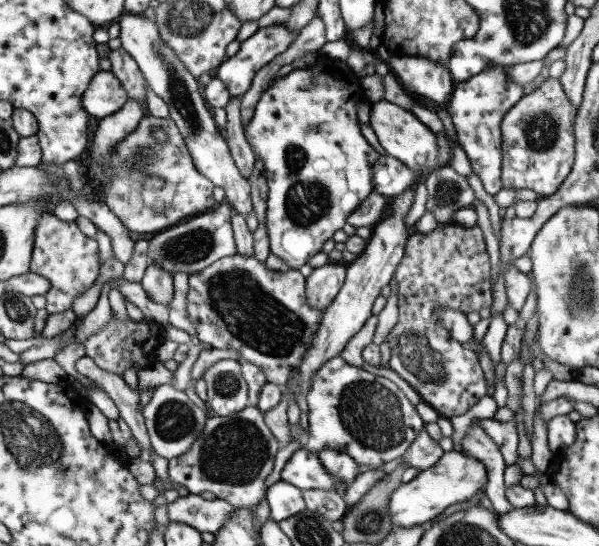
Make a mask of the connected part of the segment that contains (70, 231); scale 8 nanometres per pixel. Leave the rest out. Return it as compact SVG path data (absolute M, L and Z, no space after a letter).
M51 208L46 210L46 212L42 212L42 214L38 216L38 219L40 220L36 222L33 232L29 272L36 273L41 277L48 279L50 287L48 287L48 292L44 295L44 298L46 299L45 311L47 314L63 313L64 311L71 310L70 305L72 304L72 300L87 290L98 276L99 257L97 243L94 238L85 237L77 229L77 225L74 221L65 222L56 218L52 213Z

